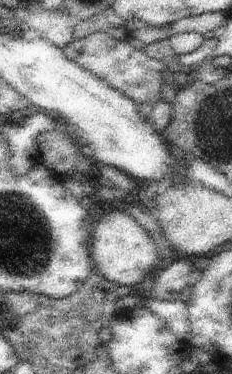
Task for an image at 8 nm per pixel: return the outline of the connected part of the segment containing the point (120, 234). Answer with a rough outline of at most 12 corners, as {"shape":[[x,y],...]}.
{"shape":[[128,213],[92,227],[94,271],[114,285],[152,277],[160,255]]}

